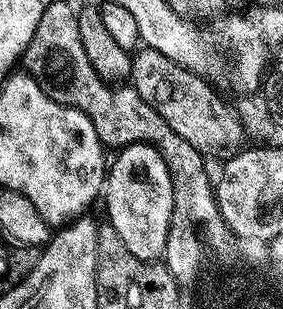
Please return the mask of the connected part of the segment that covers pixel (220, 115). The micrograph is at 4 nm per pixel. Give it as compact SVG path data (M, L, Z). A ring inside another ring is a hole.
M142 48L133 55L129 81L134 91L152 108L156 108L164 120L168 120L168 128L172 128L176 136L184 136L184 140L188 140L188 144L192 144L192 148L207 159L225 160L243 149L241 118L226 107L225 100L217 94L219 91L205 77L178 69L176 63L168 60L168 56Z

